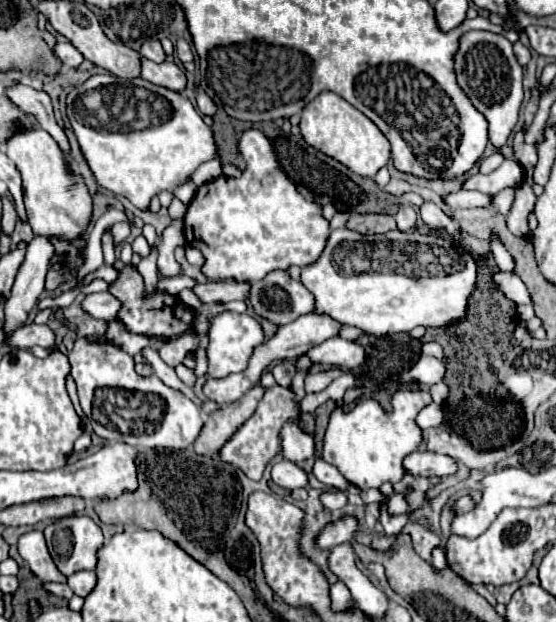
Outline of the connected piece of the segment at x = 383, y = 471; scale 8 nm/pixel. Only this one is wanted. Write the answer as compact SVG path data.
M398 390L390 398L390 414L384 412L376 400L364 400L356 404L352 410L344 410L344 404L336 406L326 426L322 458L328 464L336 466L340 474L360 490L380 488L384 482L400 482L406 476L402 458L412 454L424 440L422 430L416 424L416 416L430 402L430 392Z

